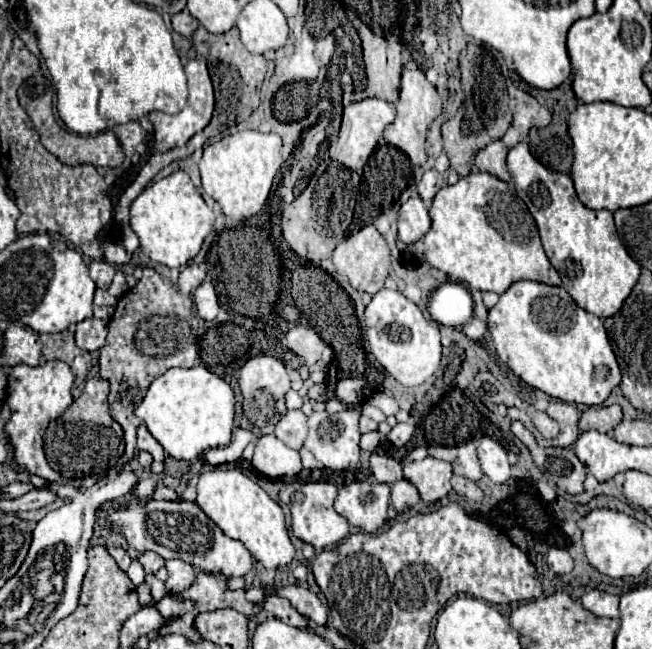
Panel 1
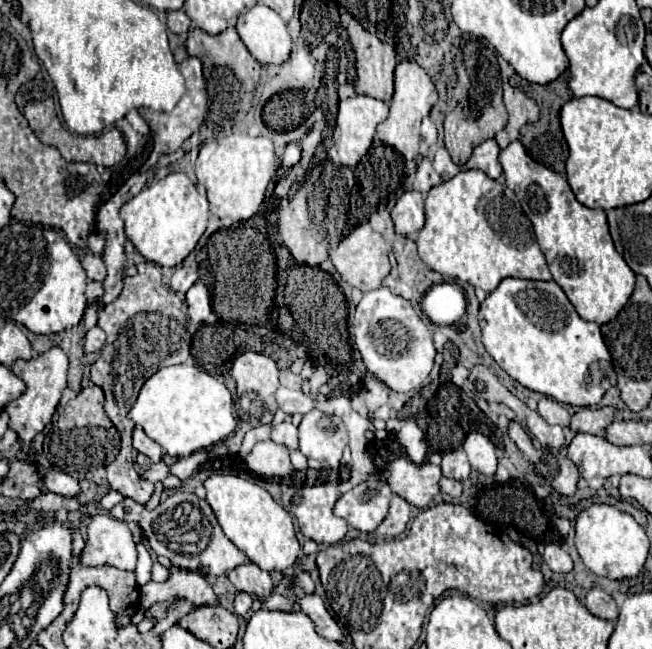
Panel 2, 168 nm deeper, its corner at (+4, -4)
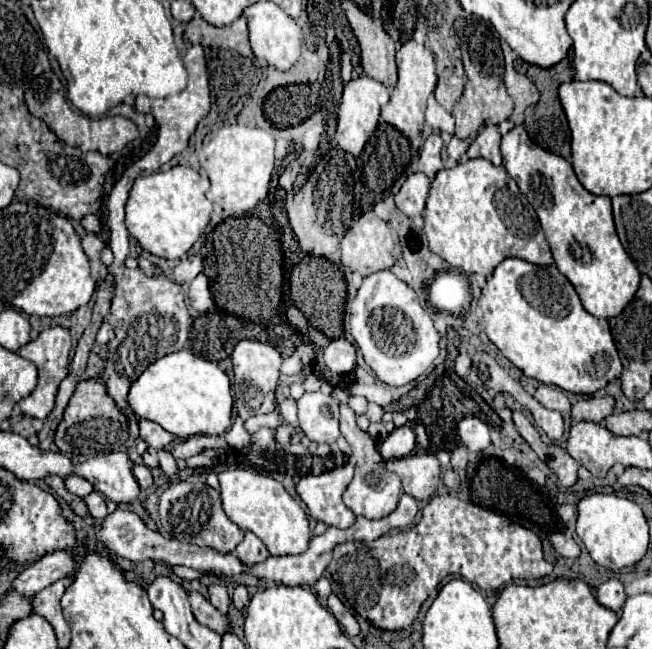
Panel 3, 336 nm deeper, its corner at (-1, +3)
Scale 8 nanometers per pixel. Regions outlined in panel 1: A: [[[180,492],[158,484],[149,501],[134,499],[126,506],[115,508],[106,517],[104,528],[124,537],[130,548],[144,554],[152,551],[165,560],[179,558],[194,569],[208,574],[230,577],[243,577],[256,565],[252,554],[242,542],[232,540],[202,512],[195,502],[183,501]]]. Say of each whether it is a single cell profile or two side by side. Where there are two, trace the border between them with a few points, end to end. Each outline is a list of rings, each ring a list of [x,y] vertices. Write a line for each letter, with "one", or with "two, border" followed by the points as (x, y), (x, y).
A: two, border (151, 498), (171, 501), (181, 500)

